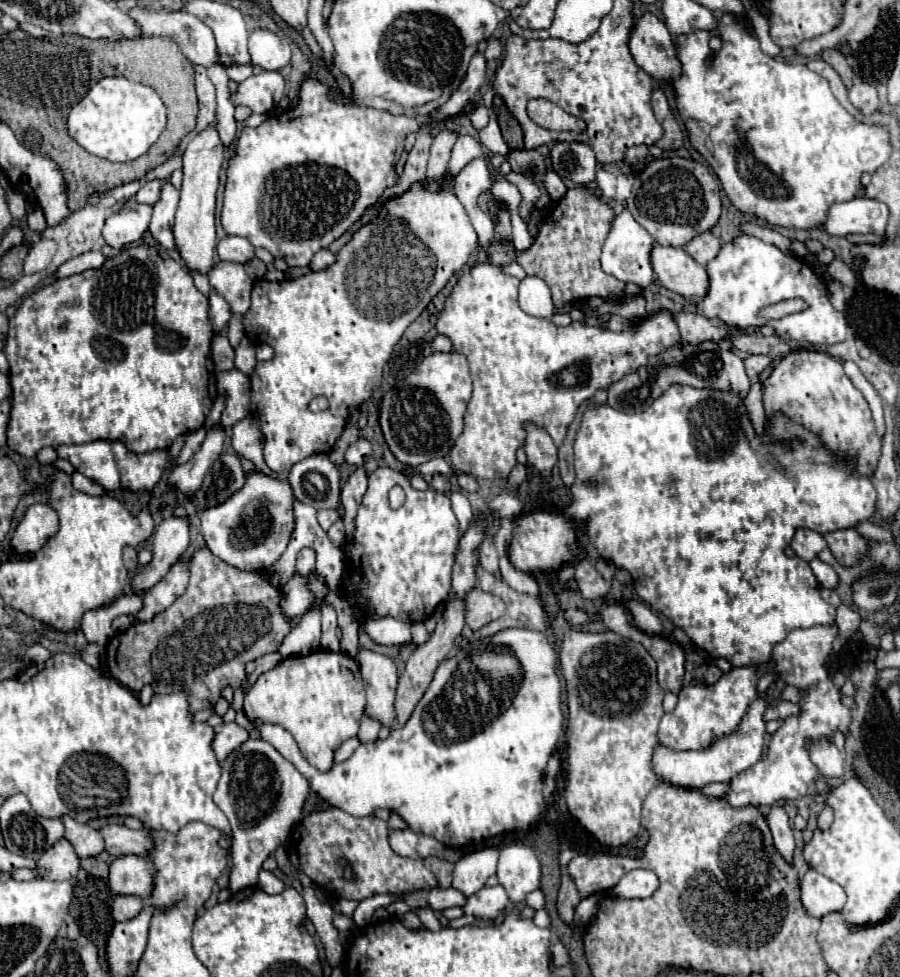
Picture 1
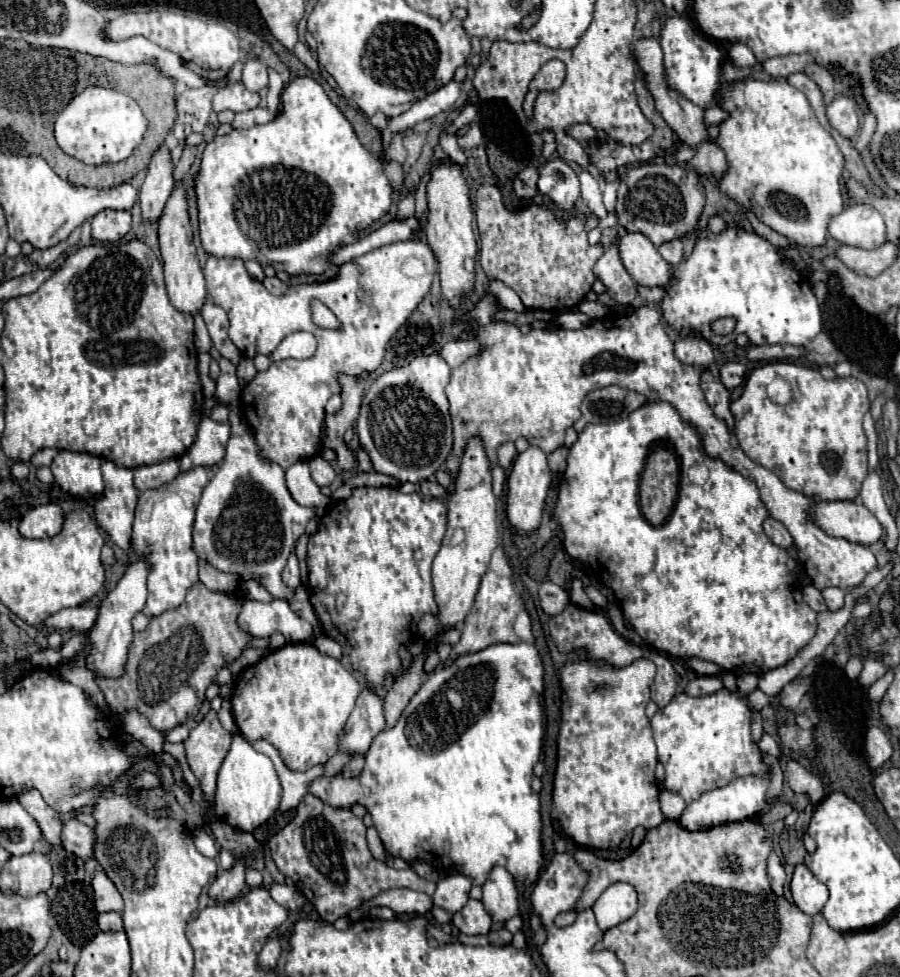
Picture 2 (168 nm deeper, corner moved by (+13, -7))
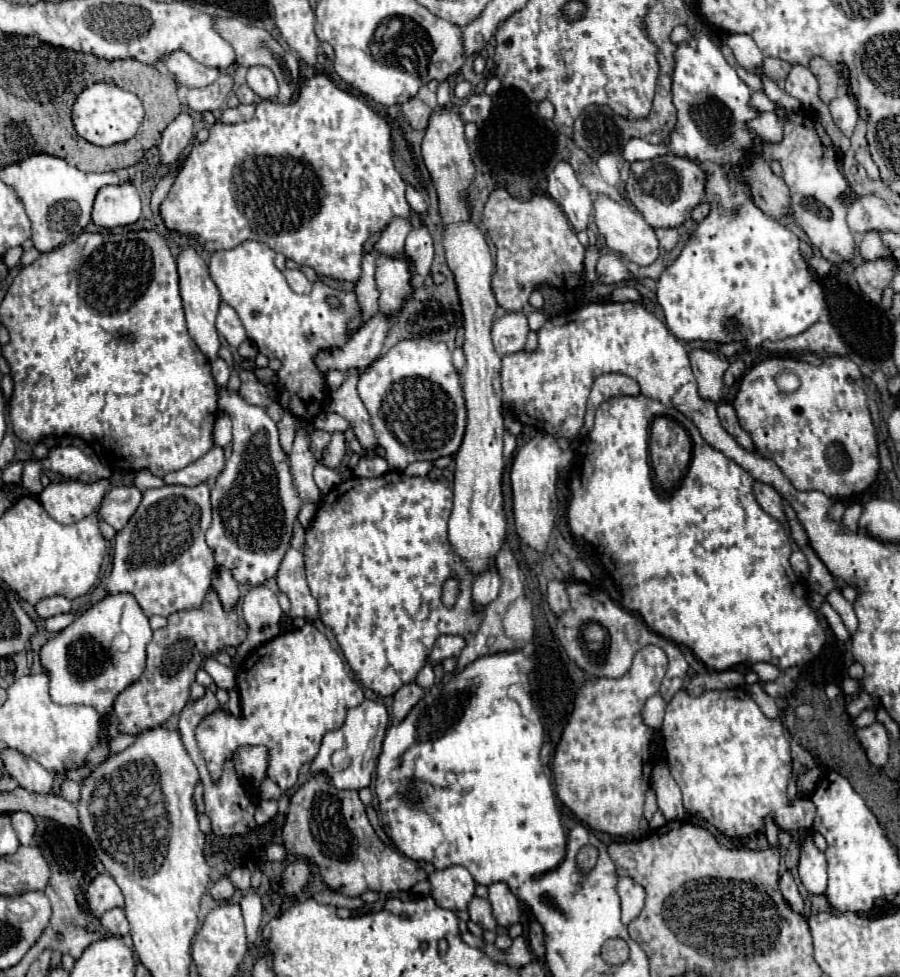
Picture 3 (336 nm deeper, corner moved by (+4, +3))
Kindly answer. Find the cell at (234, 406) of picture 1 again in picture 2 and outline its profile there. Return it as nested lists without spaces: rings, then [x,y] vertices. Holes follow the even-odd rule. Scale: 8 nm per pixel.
[[[204,417],[198,425],[198,437],[194,445],[180,457],[180,473],[186,473],[196,467],[218,465],[226,453],[228,435],[228,423],[216,423],[210,417]]]

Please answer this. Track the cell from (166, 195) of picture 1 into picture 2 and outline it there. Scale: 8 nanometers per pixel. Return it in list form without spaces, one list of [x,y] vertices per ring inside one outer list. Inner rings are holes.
[[[160,145],[152,155],[152,161],[146,169],[146,177],[140,189],[140,205],[144,219],[154,221],[162,215],[164,205],[174,187],[172,171],[174,171],[174,163],[170,157],[170,149],[166,145]]]

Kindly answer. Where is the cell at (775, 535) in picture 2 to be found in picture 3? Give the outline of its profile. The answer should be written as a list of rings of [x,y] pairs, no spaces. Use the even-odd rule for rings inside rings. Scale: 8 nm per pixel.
[[[757,481],[755,483],[755,497],[757,497],[761,509],[767,511],[767,515],[777,519],[779,523],[787,523],[787,515],[783,515],[783,499],[771,485]]]

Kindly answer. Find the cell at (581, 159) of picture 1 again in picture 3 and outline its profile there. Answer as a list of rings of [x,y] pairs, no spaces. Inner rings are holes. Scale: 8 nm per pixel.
[[[559,161],[553,167],[547,181],[547,193],[561,205],[563,213],[567,215],[575,231],[587,227],[587,219],[593,209],[593,203],[589,191],[577,179],[577,173],[569,161]]]

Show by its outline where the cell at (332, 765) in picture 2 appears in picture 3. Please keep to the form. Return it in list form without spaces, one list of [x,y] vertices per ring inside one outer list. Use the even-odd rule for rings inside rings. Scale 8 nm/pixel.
[[[315,773],[291,797],[283,825],[283,845],[291,855],[315,865],[319,877],[331,891],[347,897],[361,897],[365,891],[383,895],[409,891],[415,883],[427,879],[427,873],[413,859],[381,843],[367,819],[359,791],[337,791],[325,773]]]

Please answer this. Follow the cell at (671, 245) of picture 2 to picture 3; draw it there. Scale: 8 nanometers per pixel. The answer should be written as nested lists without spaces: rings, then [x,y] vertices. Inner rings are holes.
[[[655,229],[655,233],[657,233],[657,239],[659,239],[661,247],[663,247],[665,251],[673,251],[673,247],[675,247],[677,241],[679,241],[677,229]]]

